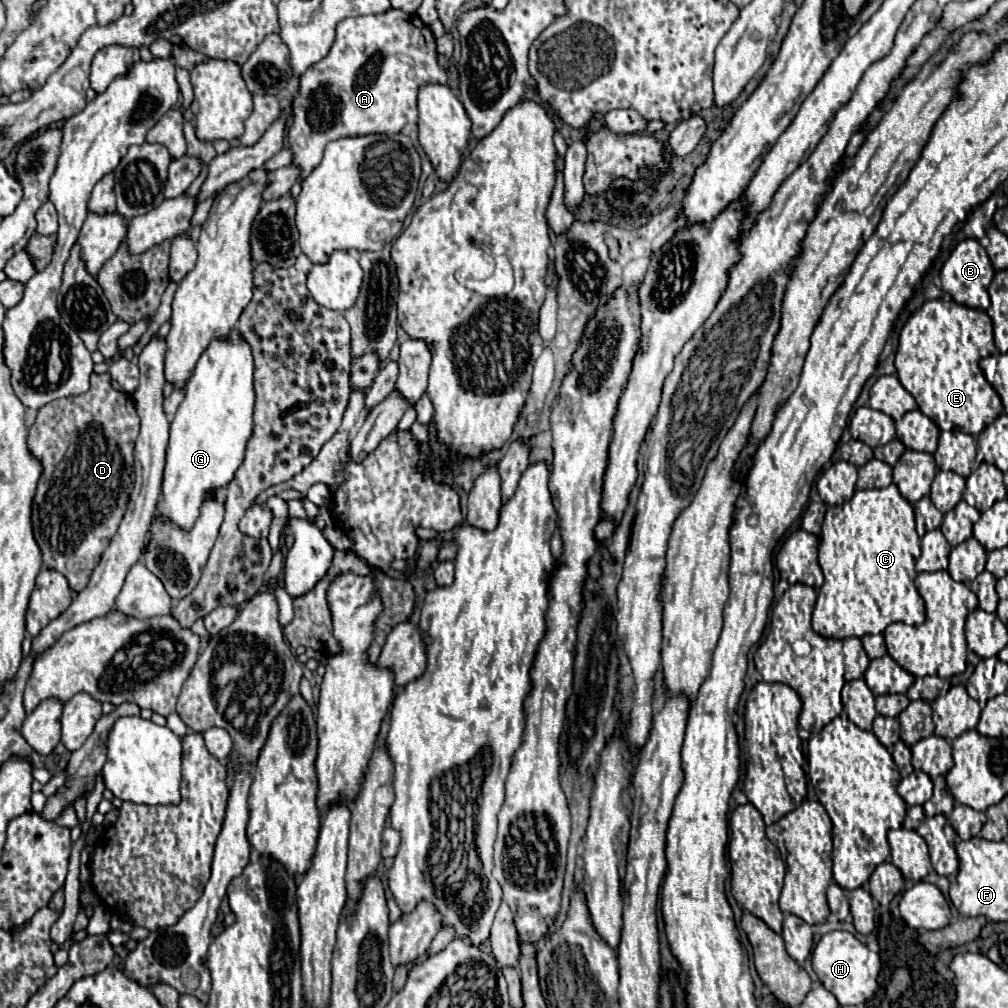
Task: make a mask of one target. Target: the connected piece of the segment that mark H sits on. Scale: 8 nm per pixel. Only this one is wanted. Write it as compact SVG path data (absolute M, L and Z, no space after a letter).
M835 930L827 932L813 950L813 970L823 982L823 986L835 994L841 1006L845 1004L863 1004L877 990L877 976L881 970L881 960L877 952L871 952L861 944L851 932Z

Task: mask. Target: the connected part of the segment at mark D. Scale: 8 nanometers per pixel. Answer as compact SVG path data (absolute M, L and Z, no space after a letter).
M91 374L91 388L77 396L67 396L45 404L35 424L29 428L29 448L43 464L43 476L37 484L37 494L33 502L33 532L35 540L43 552L43 562L47 568L59 570L75 592L81 592L93 568L99 564L103 548L115 536L127 500L131 494L131 468L133 450L139 436L139 416L133 398L125 392L111 388L111 376Z

